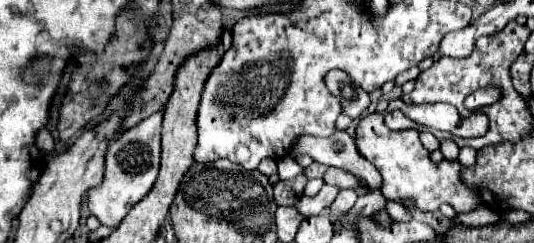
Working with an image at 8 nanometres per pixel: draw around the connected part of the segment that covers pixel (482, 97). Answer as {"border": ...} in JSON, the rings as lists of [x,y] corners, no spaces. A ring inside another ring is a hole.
{"border":[[[484,88],[484,90],[478,90],[478,92],[474,92],[472,96],[468,96],[468,98],[464,100],[464,104],[472,104],[472,102],[494,104],[498,98],[500,98],[500,92],[498,92],[498,88]]]}

